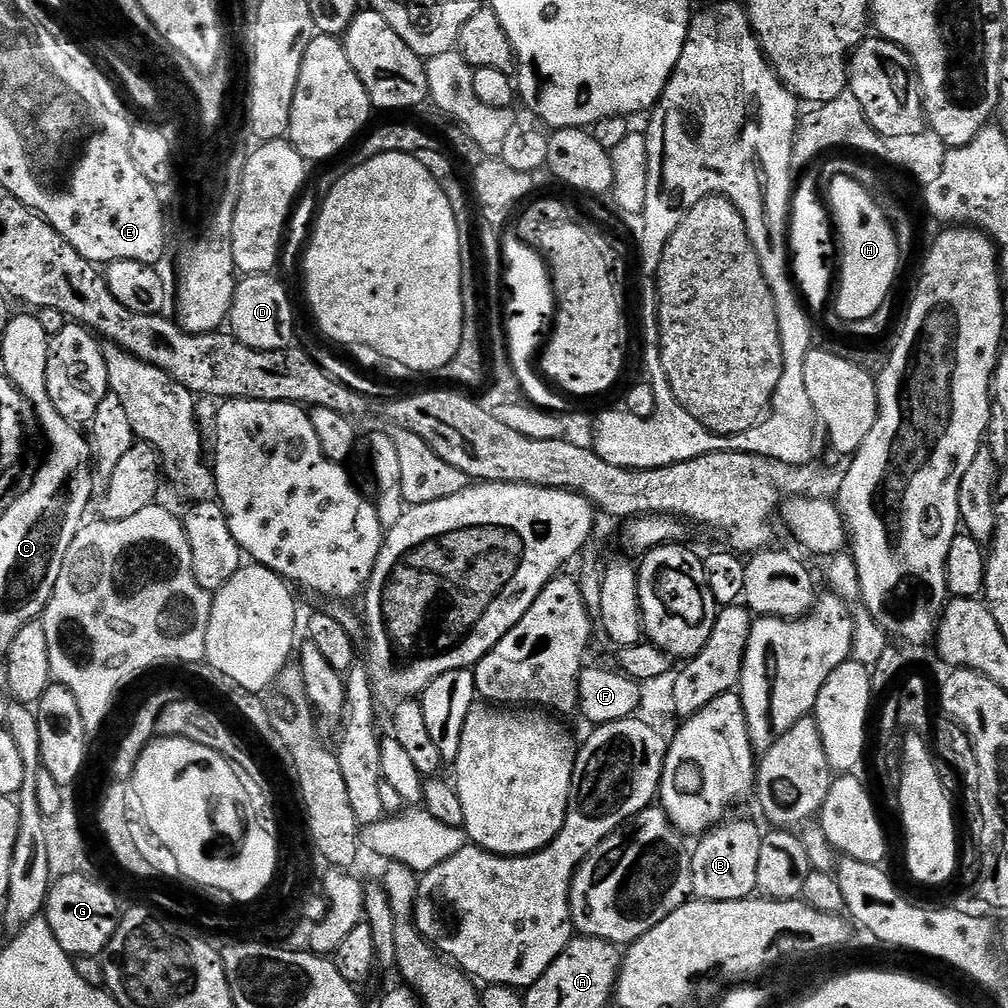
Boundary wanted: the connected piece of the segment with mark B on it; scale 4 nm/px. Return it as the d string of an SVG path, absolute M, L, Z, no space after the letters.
M733 818L725 819L724 823L717 824L711 832L699 837L698 843L700 844L691 849L692 854L692 896L698 900L709 900L710 902L734 902L735 900L749 899L757 891L758 884L758 860L759 860L759 848L762 837L761 830L755 828L748 820L732 820Z

